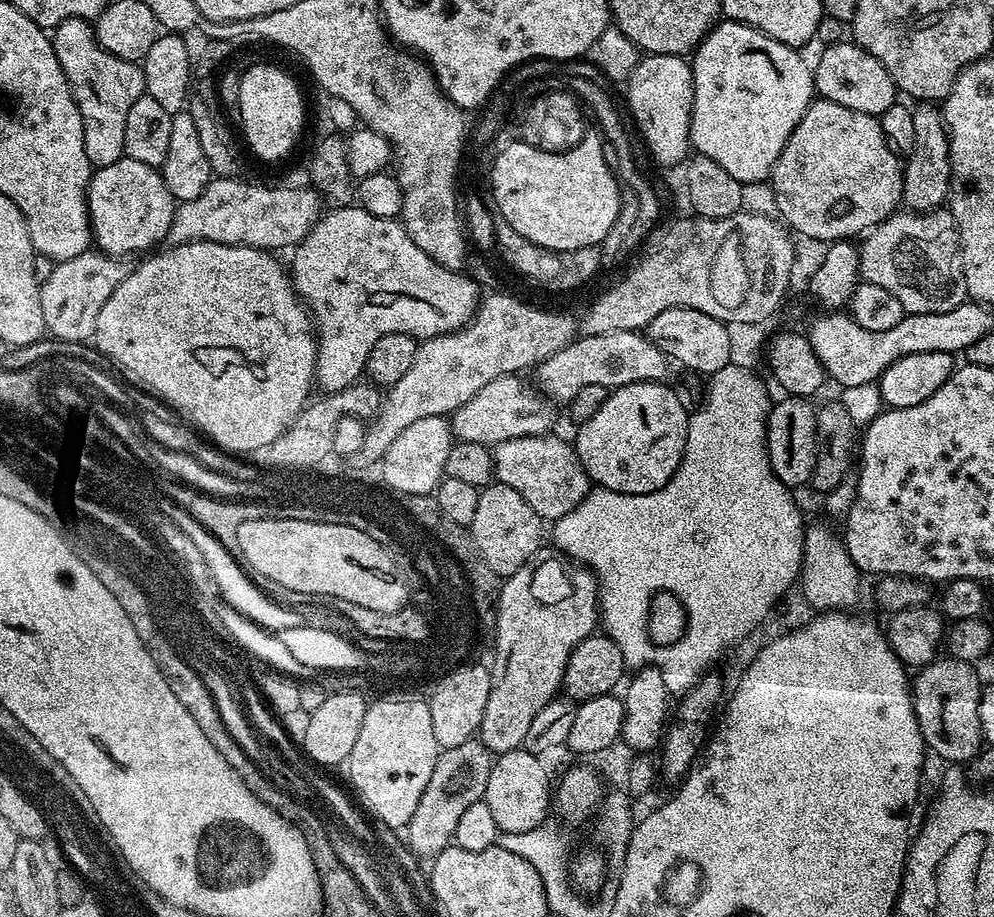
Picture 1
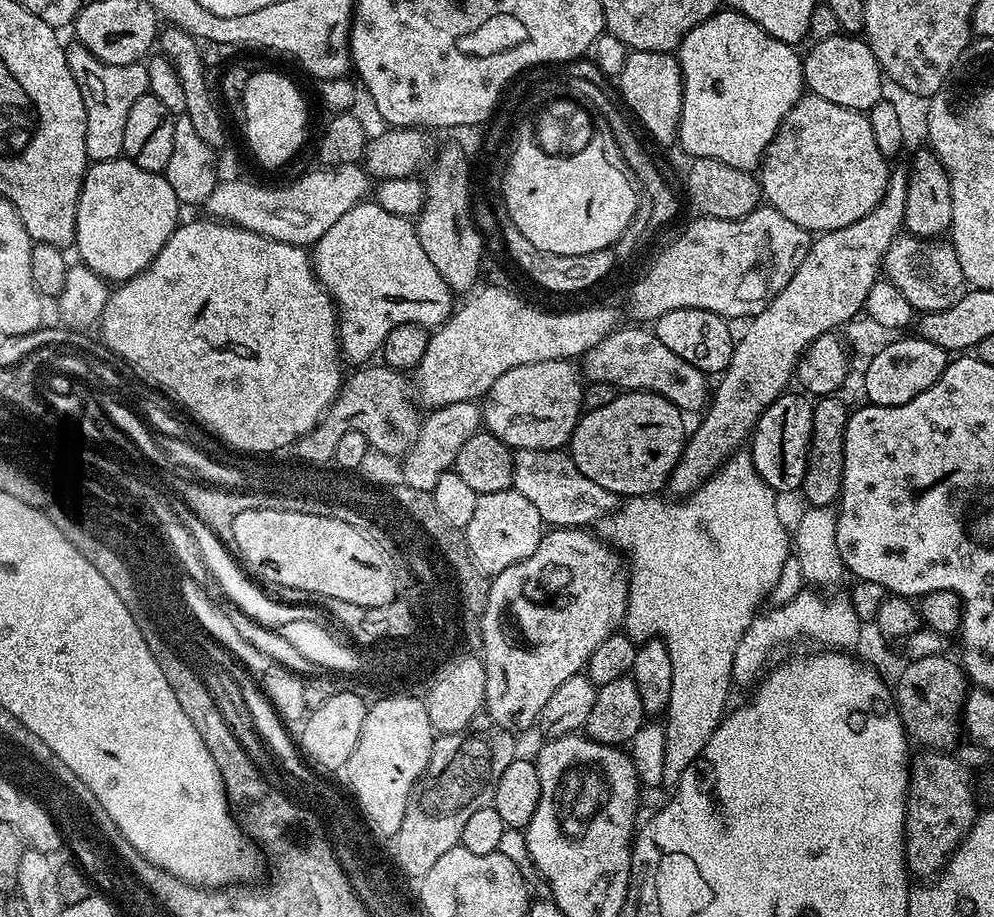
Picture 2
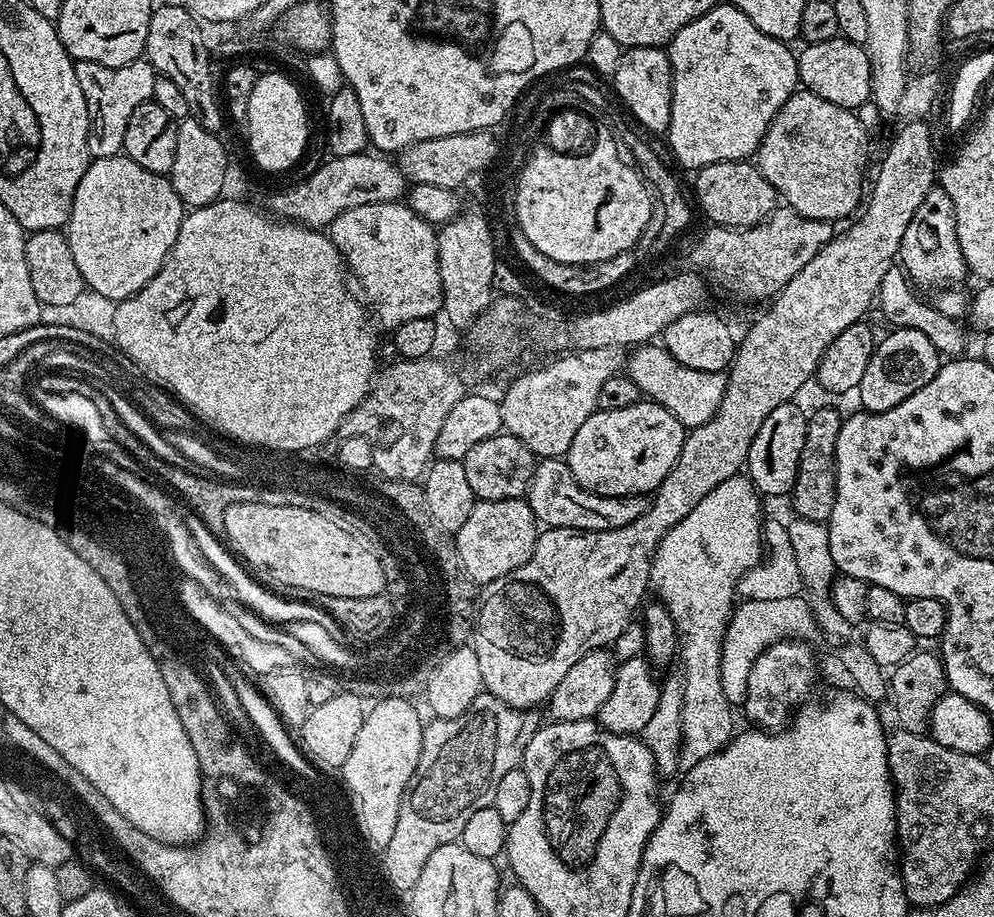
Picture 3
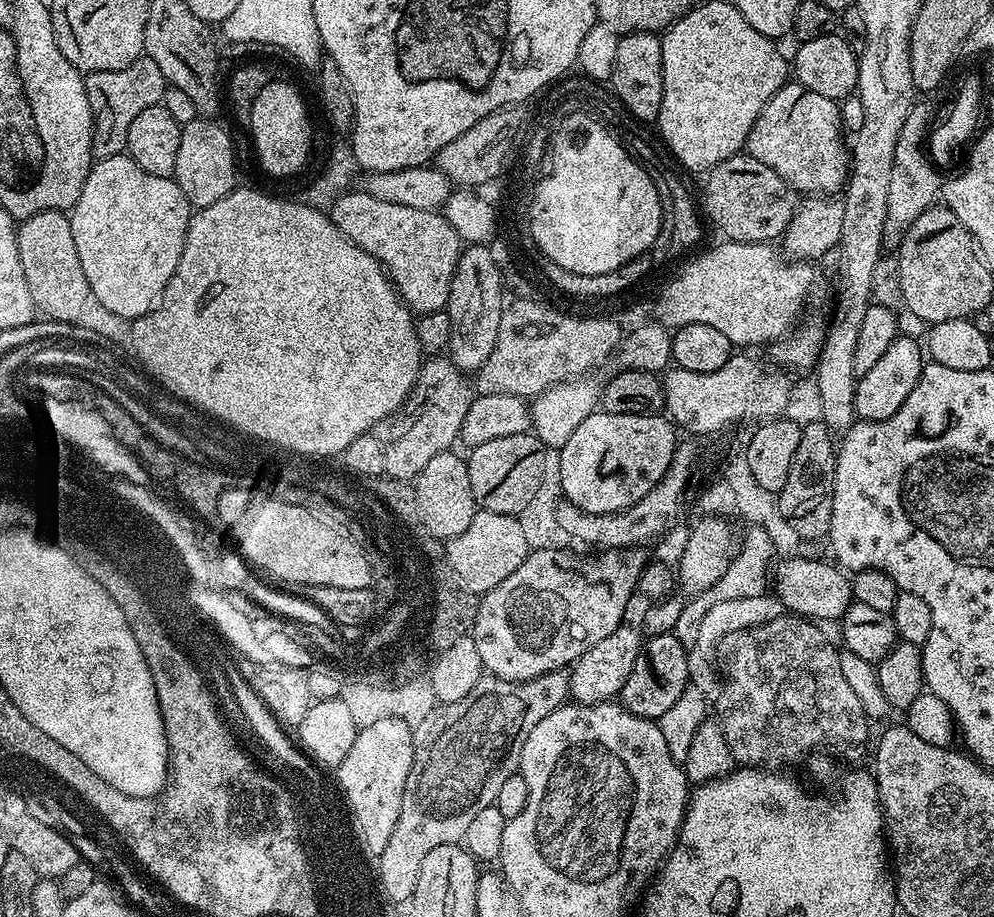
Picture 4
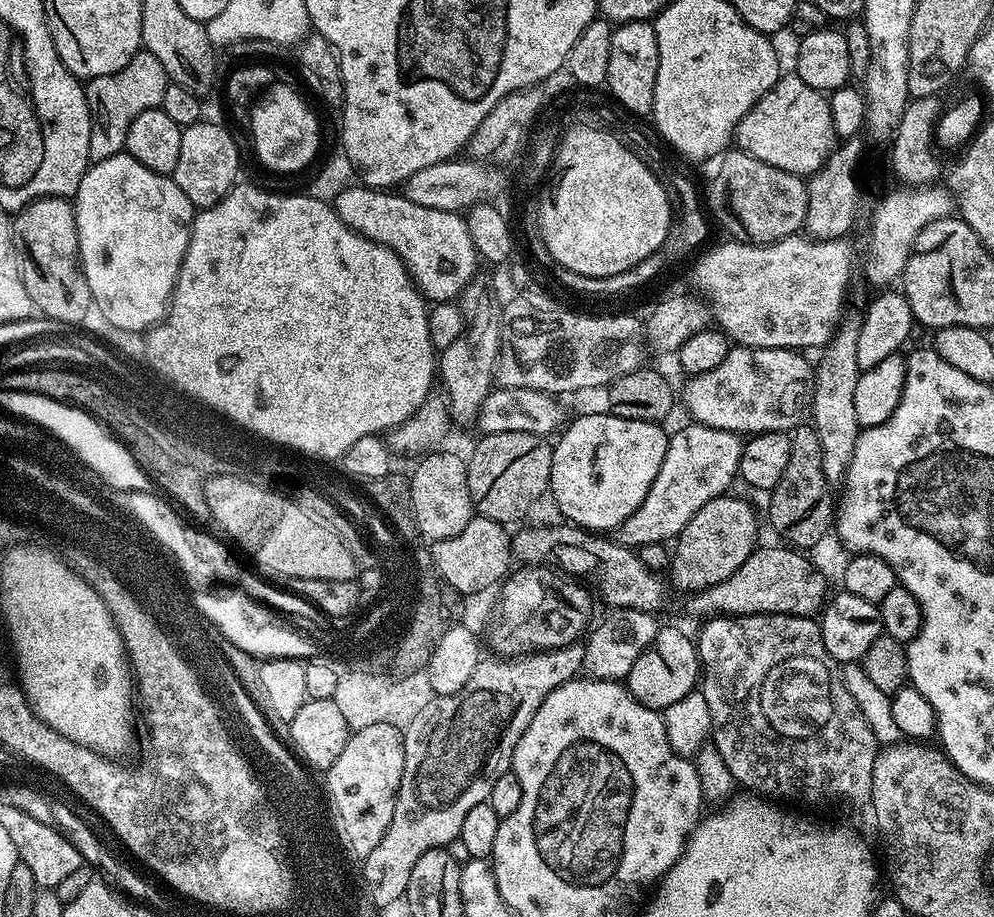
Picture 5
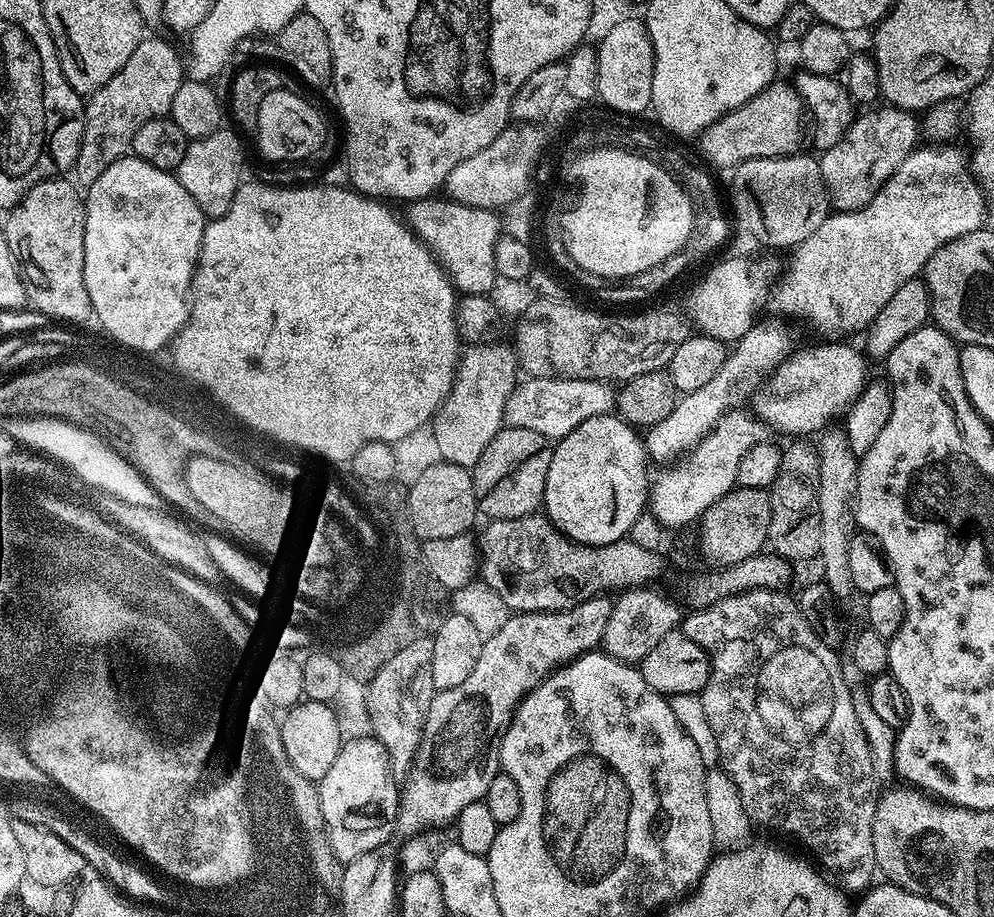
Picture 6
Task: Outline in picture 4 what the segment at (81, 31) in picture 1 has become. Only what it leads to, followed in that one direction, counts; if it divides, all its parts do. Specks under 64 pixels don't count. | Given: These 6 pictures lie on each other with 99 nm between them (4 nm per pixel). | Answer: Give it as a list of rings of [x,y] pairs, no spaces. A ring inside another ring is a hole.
[[[147,55],[138,57],[126,70],[102,70],[101,72],[89,72],[84,76],[86,86],[86,98],[90,98],[90,110],[92,111],[92,155],[96,160],[105,160],[111,156],[119,156],[128,147],[128,135],[130,134],[130,122],[142,114],[142,110],[150,110],[150,106],[161,103],[166,87],[165,78],[156,62]]]

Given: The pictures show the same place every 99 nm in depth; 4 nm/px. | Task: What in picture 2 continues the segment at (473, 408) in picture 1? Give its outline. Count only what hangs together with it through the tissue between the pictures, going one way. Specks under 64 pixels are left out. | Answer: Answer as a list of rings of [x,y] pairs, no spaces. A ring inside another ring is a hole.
[[[567,360],[514,366],[490,386],[482,400],[482,424],[513,450],[560,450],[571,441],[584,408],[582,376]]]

